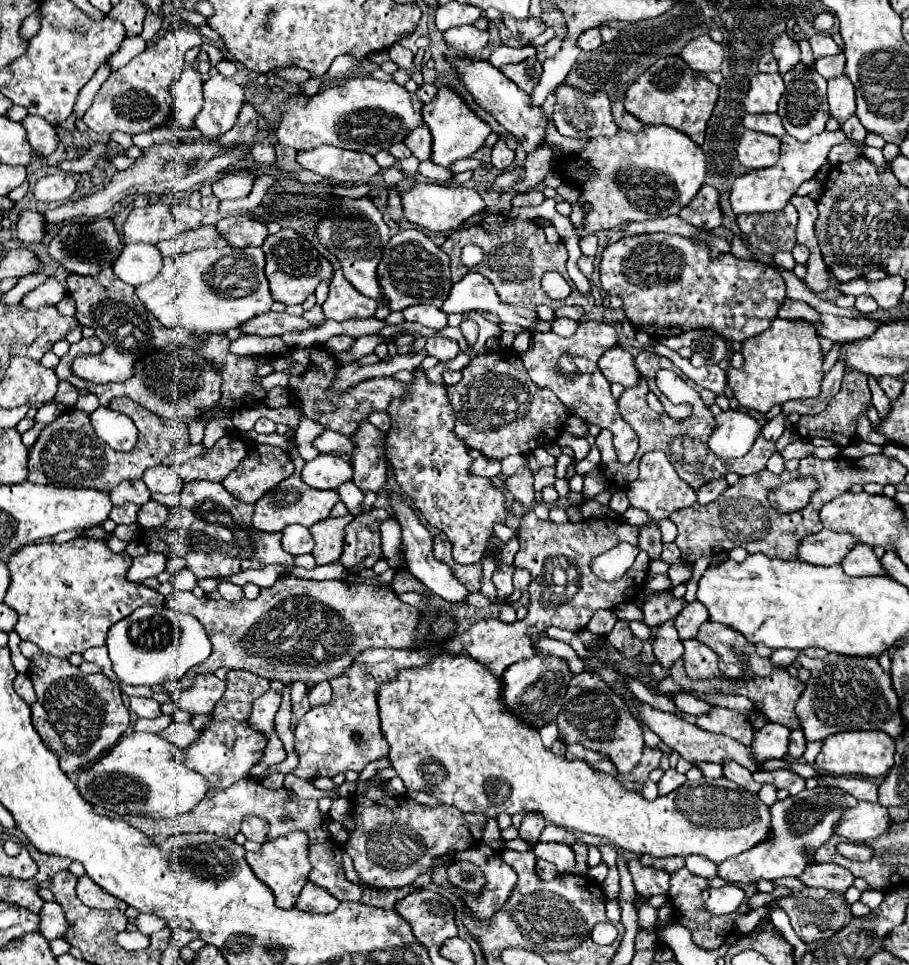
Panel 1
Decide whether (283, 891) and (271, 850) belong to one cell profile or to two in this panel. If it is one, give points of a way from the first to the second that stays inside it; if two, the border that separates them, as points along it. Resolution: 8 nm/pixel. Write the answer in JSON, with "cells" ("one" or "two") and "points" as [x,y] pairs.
{"cells":"one","points":[[278,874]]}

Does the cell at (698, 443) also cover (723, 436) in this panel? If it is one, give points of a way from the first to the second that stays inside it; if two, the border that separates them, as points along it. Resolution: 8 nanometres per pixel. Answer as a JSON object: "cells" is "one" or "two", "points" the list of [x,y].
{"cells":"two","points":[[715,416],[716,428],[708,441],[708,445],[712,453],[720,459],[732,460],[745,457],[748,451],[751,451],[756,439],[761,436]]}

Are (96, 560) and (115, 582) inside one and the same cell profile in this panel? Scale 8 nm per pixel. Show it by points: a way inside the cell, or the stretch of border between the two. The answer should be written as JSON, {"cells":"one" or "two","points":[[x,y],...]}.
{"cells":"one","points":[[103,584]]}

